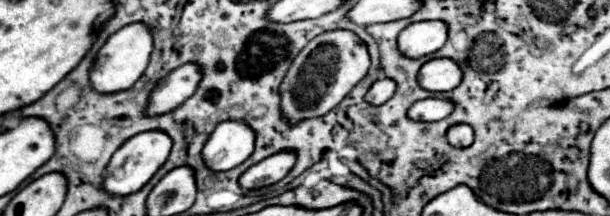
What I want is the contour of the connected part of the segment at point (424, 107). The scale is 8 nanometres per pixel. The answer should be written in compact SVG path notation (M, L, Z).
M426 98L418 100L410 106L408 118L416 122L438 122L446 118L452 112L452 102L450 100L440 100L440 98Z

